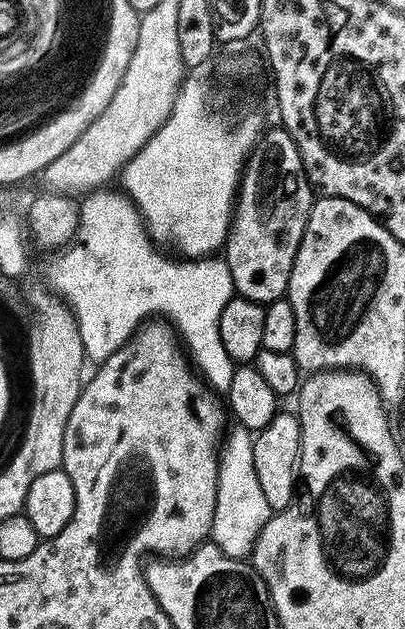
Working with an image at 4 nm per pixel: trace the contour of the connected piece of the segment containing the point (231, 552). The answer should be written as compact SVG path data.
M235 427L228 437L226 434L219 454L217 503L213 511L210 540L217 547L221 547L225 555L246 558L272 512L269 502L265 500L265 495L261 491L261 483L257 480L257 467L253 467L252 430Z

